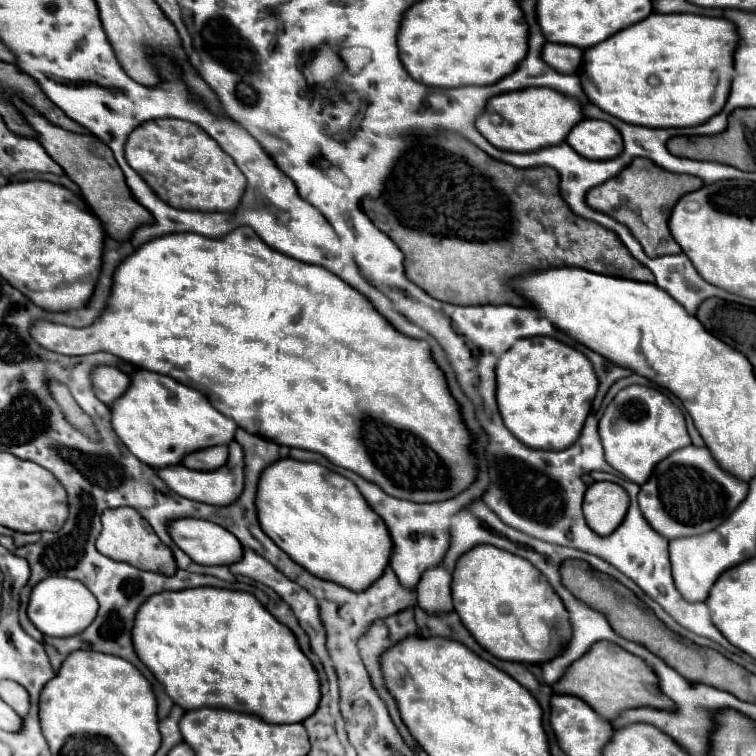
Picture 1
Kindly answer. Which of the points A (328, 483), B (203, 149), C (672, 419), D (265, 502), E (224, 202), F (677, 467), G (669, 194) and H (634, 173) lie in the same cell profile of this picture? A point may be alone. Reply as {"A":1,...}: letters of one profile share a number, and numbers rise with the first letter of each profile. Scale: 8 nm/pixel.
{"A":1,"B":2,"C":3,"D":1,"E":2,"F":4,"G":5,"H":5}

